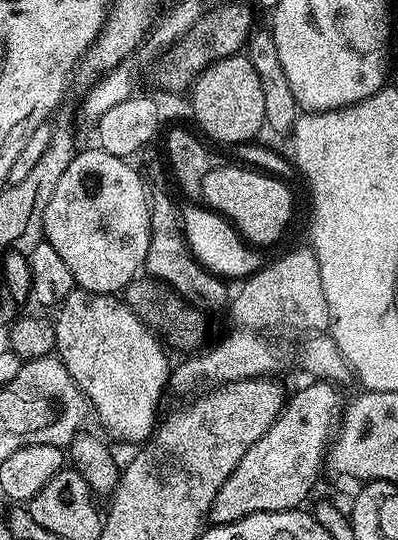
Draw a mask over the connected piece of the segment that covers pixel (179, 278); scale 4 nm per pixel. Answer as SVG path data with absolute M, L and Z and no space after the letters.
M155 199L151 204L151 244L147 254L145 271L150 278L166 285L174 291L179 298L185 300L196 311L210 313L219 311L228 306L228 284L217 275L206 271L193 257L193 253L187 244L187 238L183 236L183 221L180 208L175 208L171 199Z

